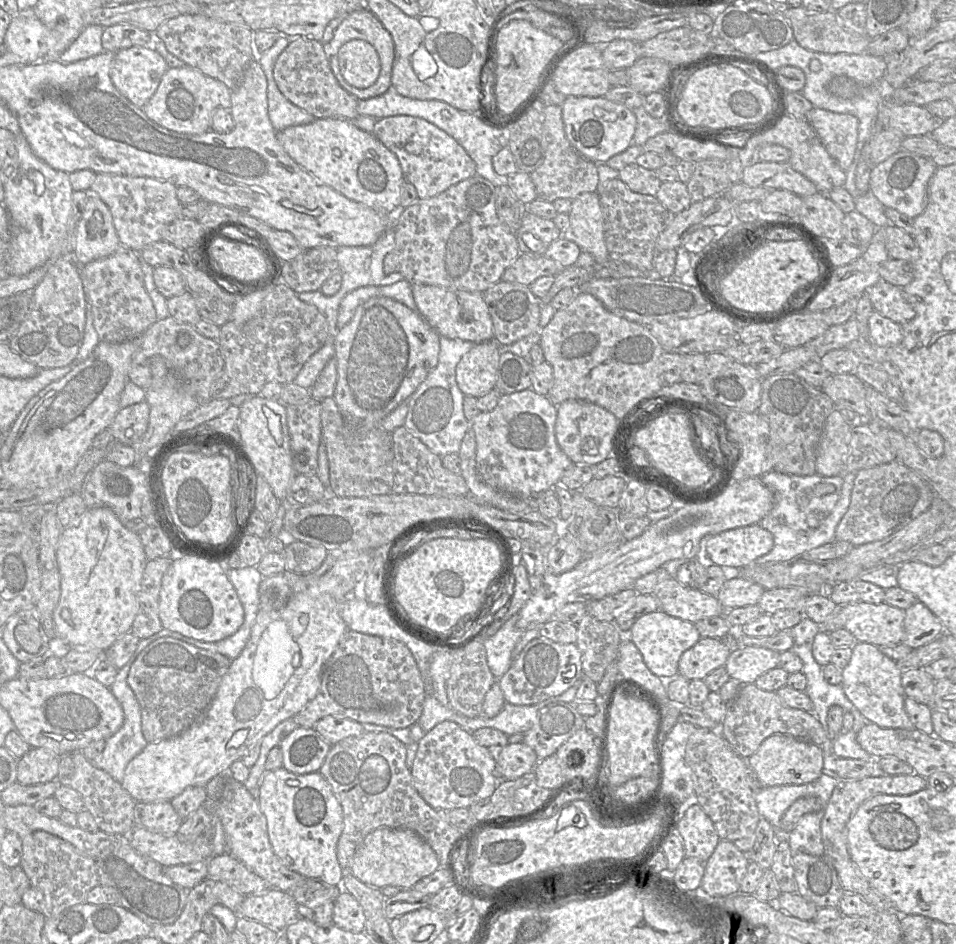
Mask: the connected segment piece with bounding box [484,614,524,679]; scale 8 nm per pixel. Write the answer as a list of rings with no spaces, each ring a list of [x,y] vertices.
[[[518,614],[513,615],[491,637],[485,640],[486,659],[496,679],[501,678],[513,662],[513,649],[523,634],[517,628]]]

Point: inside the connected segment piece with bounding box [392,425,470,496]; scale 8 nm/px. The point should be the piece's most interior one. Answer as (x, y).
(417, 470)

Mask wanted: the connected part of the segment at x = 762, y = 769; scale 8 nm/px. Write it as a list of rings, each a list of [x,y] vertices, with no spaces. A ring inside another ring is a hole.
[[[776,733],[766,738],[747,761],[758,782],[765,787],[807,784],[823,773],[821,746],[797,740],[787,734]]]

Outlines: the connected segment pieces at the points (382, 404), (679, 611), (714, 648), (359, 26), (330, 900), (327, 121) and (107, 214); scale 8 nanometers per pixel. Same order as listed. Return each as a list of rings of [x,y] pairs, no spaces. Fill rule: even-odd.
[[[372,297],[358,306],[352,319],[339,328],[334,346],[337,381],[333,398],[339,410],[353,426],[380,427],[380,421],[406,401],[438,364],[440,336],[419,312],[387,297]]]
[[[674,576],[661,582],[653,595],[660,603],[660,610],[691,623],[707,617],[722,616],[726,612],[715,596],[685,587]]]
[[[701,637],[680,657],[678,673],[688,680],[704,680],[710,672],[725,666],[732,648],[725,639]]]
[[[367,8],[356,9],[348,14],[336,28],[333,38],[329,42],[323,44],[323,49],[327,59],[329,60],[330,68],[340,86],[355,96],[358,100],[366,100],[380,96],[391,86],[391,74],[394,62],[394,42],[390,33],[384,28],[378,18]],[[352,39],[360,39],[370,43],[377,51],[380,59],[380,74],[376,82],[366,89],[357,89],[349,85],[344,80],[339,70],[337,53],[344,43]]]
[[[325,885],[320,896],[298,905],[299,917],[306,918],[320,927],[333,925],[333,909],[342,887]]]
[[[319,118],[306,125],[291,126],[276,132],[276,137],[296,163],[348,199],[386,215],[395,215],[401,209],[402,186],[407,181],[396,155],[372,133],[359,129],[352,121],[343,118]]]
[[[89,190],[83,215],[77,225],[74,260],[79,265],[107,257],[120,246],[111,211]]]

